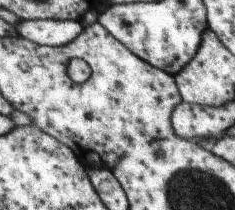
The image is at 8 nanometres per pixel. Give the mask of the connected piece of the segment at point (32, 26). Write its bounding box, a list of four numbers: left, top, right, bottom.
[18,19,87,47]

